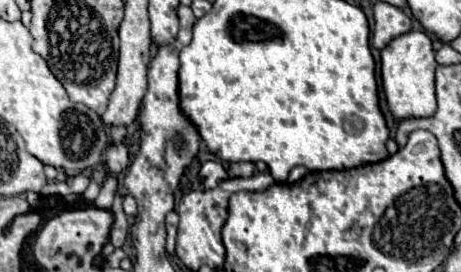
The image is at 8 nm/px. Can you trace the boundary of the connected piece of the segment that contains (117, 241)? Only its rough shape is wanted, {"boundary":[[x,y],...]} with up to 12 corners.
{"boundary":[[114,197],[110,243],[122,247],[128,235],[128,219],[122,197]]}

